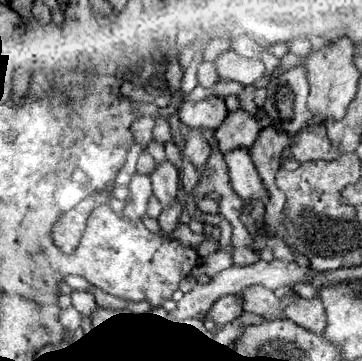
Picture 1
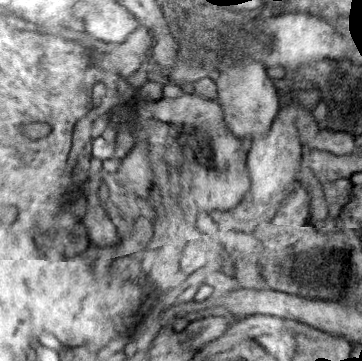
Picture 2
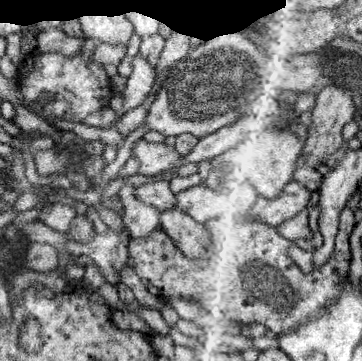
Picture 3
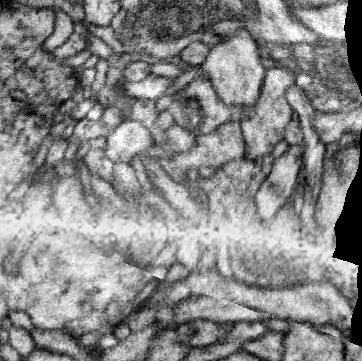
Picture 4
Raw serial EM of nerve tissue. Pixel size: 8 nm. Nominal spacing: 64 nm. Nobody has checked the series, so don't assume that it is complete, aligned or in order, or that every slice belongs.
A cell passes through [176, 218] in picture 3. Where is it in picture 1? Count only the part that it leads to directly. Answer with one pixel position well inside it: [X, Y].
[244, 175]

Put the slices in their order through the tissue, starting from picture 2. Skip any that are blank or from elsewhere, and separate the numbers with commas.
2, 4, 1, 3

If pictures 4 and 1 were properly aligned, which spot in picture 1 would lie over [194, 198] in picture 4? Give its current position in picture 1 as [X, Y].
[276, 191]

